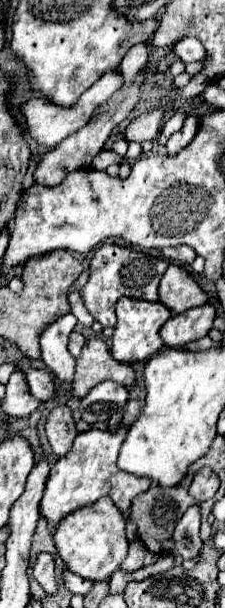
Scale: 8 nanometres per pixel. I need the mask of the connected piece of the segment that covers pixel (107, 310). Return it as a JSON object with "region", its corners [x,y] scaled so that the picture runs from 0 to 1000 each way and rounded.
{"region":[[[458,400],[413,413],[404,436],[396,436],[396,462],[360,475],[369,498],[387,512],[458,535],[511,535],[511,498],[529,488],[591,488],[591,492],[644,492],[644,495],[698,495],[698,472],[707,459],[724,456],[733,442],[751,439],[751,429],[644,419],[627,413],[529,406],[511,400]]]}

